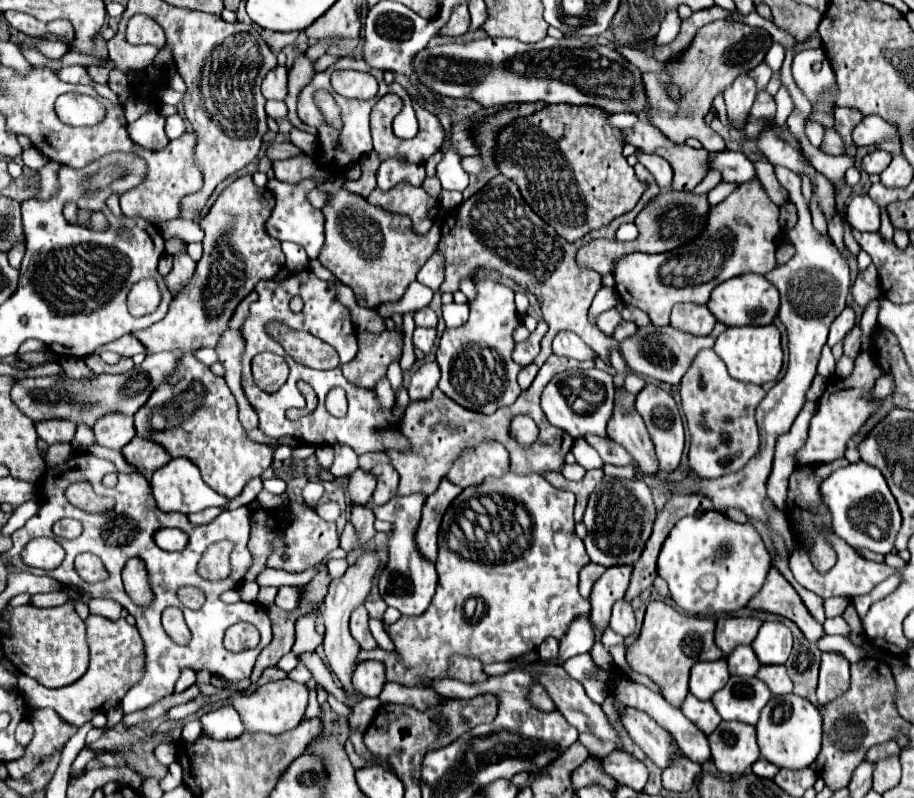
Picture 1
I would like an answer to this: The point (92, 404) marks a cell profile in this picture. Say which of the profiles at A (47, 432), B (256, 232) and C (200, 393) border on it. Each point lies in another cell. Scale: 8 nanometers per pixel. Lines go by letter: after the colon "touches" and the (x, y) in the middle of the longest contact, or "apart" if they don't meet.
A: touches (57, 418)
B: touches (164, 350)
C: touches (160, 386)

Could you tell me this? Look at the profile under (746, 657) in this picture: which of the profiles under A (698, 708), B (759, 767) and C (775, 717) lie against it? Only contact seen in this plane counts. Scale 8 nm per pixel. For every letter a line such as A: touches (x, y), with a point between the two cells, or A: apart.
A: apart
B: apart
C: apart

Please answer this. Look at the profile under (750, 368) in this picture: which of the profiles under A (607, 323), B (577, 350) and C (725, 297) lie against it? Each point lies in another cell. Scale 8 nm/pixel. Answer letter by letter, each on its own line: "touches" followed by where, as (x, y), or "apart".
A: apart
B: apart
C: touches (750, 325)

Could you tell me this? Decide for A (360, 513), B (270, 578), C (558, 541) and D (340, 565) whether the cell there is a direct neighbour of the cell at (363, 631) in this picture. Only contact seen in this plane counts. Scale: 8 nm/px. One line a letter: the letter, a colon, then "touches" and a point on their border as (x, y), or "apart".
A: apart
B: apart
C: touches (368, 649)
D: apart

